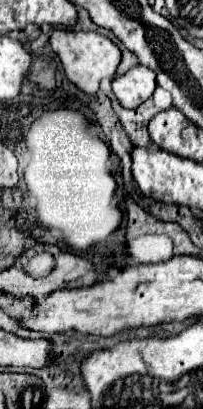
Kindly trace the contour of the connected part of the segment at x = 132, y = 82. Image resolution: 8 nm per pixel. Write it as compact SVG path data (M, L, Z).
M137 64L127 74L113 78L113 94L125 108L137 108L153 94L155 86L157 80L153 70L143 64Z

